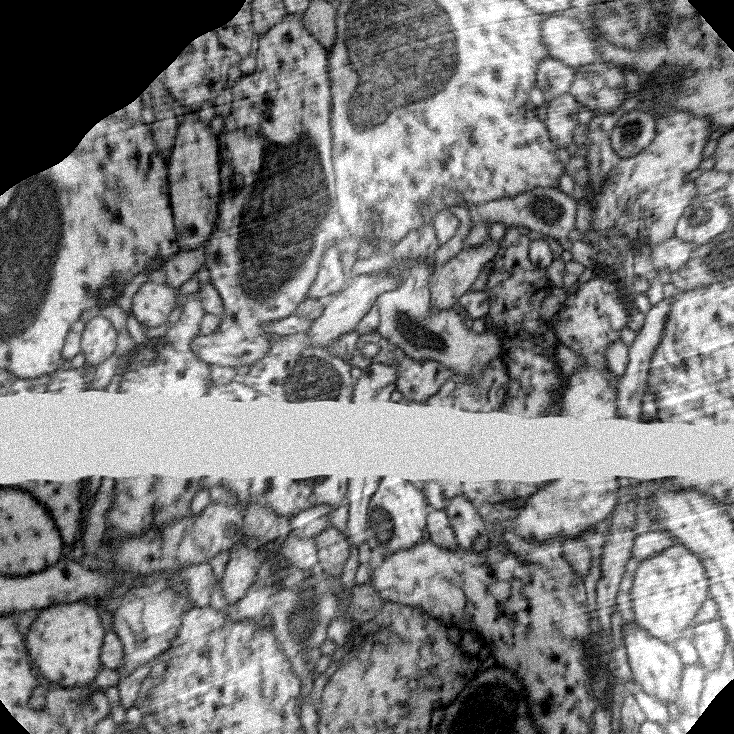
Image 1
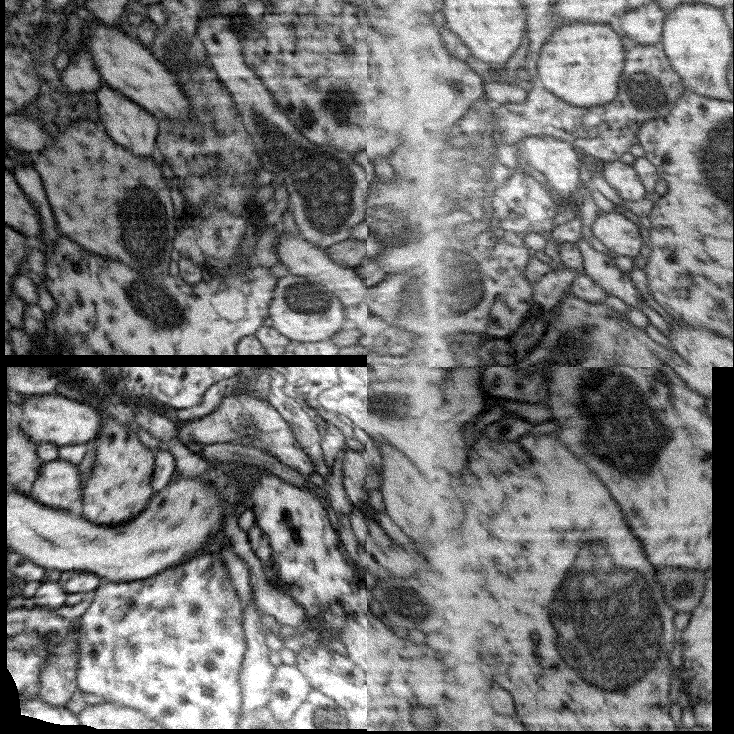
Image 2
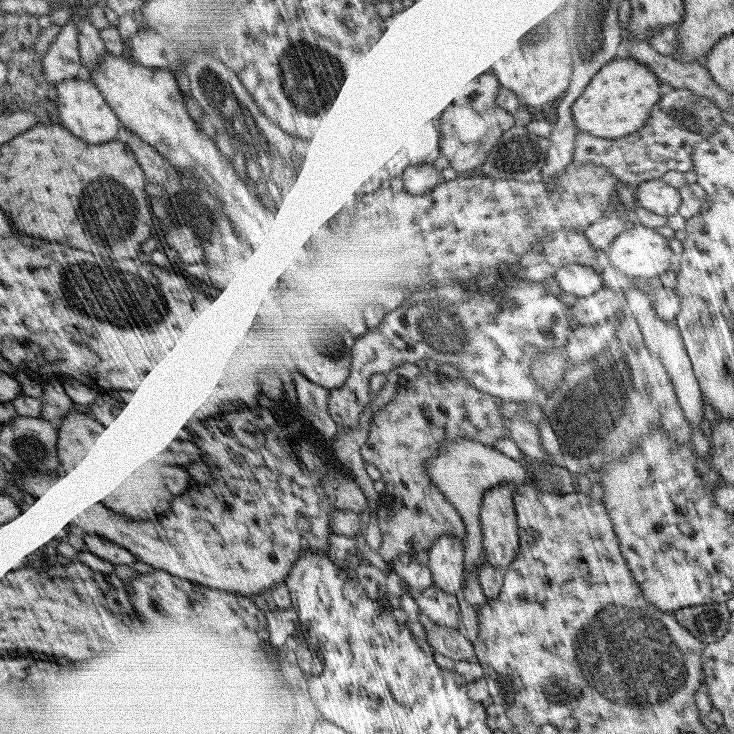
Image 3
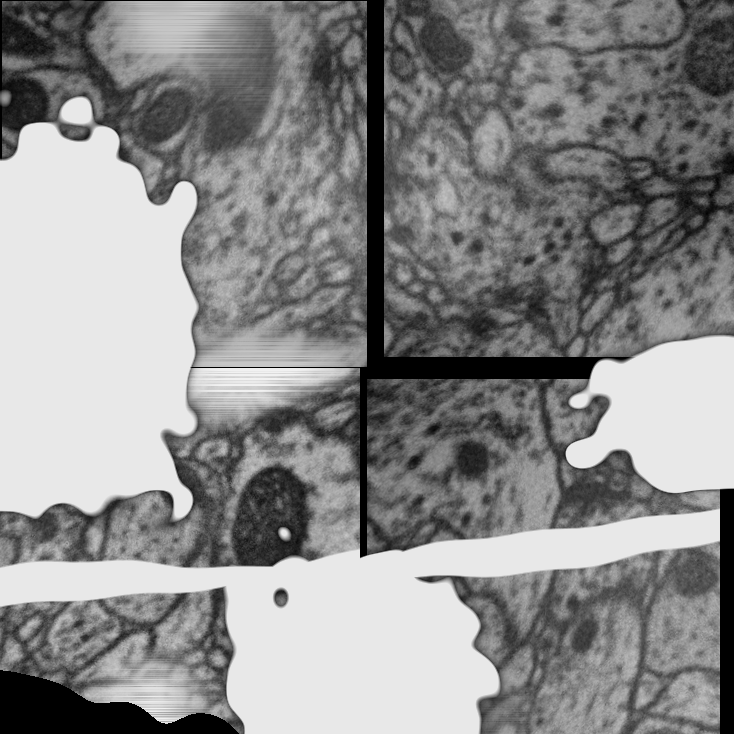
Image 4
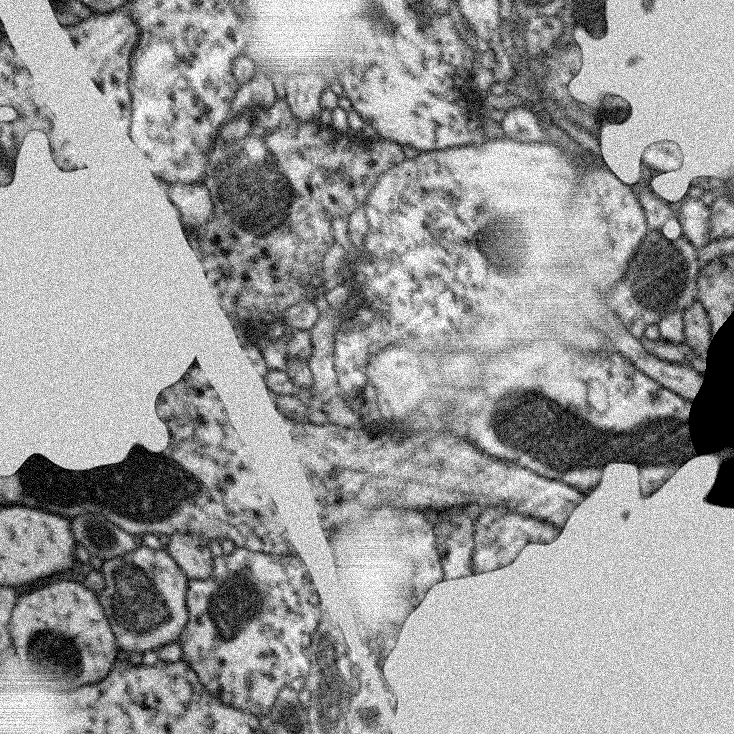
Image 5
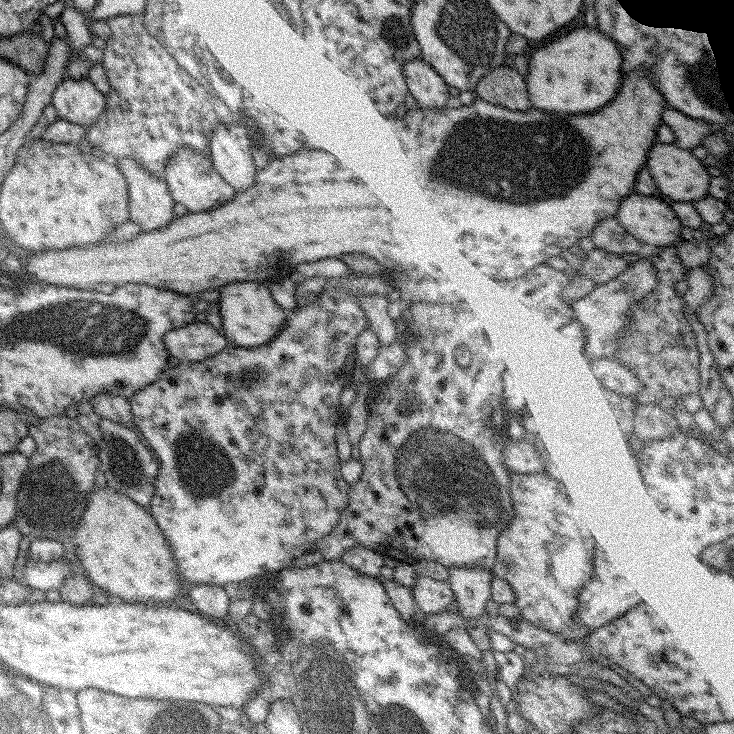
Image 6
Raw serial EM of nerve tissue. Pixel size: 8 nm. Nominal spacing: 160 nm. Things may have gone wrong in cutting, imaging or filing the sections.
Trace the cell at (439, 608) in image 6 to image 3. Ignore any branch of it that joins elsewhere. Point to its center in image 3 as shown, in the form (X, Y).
(446, 561)

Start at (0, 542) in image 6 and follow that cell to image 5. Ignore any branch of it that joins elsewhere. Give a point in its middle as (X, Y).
(726, 219)

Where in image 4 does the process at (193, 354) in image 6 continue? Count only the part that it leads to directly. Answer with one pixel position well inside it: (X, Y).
(333, 415)

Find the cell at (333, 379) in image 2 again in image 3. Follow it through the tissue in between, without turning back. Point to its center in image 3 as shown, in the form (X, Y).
(489, 338)

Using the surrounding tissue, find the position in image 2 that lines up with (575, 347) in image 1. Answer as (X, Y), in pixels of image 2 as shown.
(294, 502)

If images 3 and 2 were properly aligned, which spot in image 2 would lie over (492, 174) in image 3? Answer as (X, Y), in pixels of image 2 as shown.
(467, 133)

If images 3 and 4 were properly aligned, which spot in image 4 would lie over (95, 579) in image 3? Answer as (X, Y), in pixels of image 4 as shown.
(551, 697)

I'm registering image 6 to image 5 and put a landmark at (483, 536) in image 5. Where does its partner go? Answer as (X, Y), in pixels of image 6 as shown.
(123, 212)

